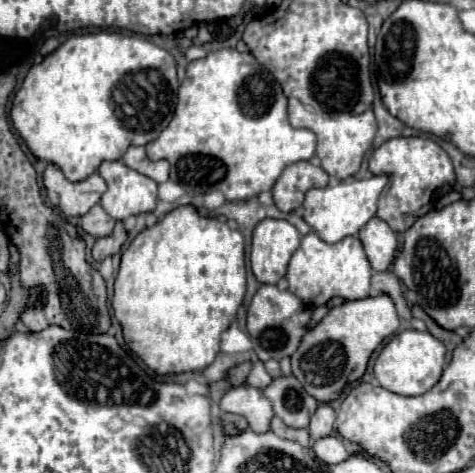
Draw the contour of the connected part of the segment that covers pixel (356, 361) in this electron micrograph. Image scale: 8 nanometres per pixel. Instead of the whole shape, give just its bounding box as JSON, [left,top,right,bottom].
[291,293,399,403]

